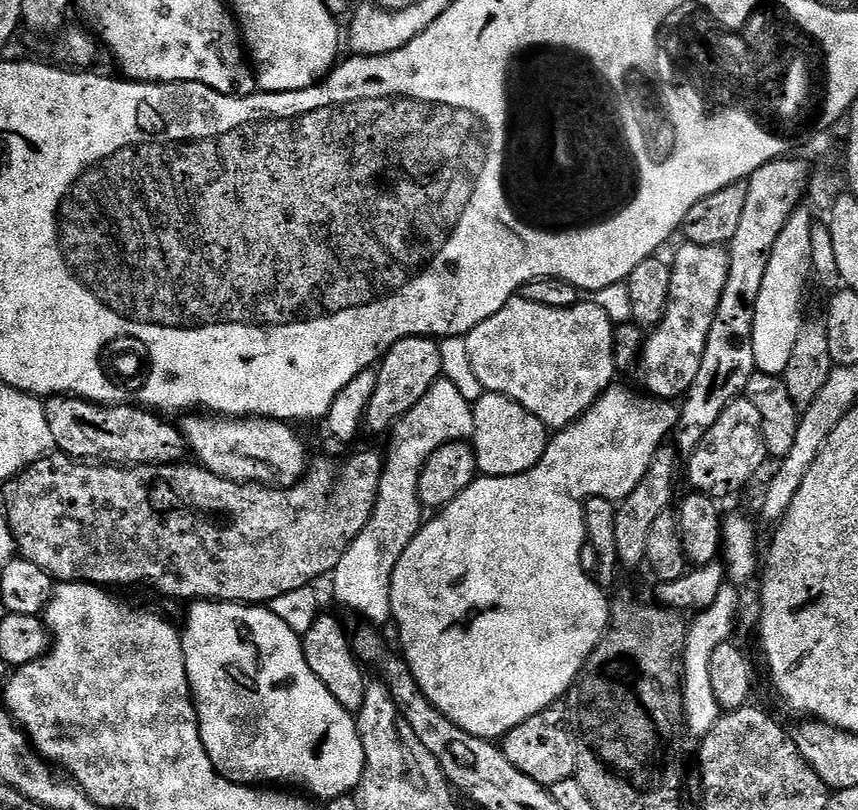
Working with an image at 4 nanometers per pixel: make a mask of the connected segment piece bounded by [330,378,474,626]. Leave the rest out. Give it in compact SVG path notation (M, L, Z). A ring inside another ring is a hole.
M437 380L434 386L390 429L392 441L388 444L388 456L383 457L378 498L366 530L354 538L352 545L342 554L342 562L331 572L332 592L344 608L349 608L372 626L389 623L392 620L390 582L402 550L410 546L416 531L422 526L420 512L422 505L418 498L418 482L424 464L438 450L452 440L467 441L474 430L473 405L462 394L458 394L454 382Z

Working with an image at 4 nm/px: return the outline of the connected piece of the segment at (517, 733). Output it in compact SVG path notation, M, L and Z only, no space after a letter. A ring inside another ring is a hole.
M567 703L551 704L546 710L526 718L526 722L514 726L514 730L503 736L502 747L506 758L510 758L510 763L516 769L522 770L526 778L534 778L534 782L549 790L554 782L566 782L566 778L576 775L578 746Z

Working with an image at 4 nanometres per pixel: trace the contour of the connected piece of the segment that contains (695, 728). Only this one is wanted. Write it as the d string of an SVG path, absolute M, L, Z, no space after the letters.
M725 582L718 593L718 598L706 610L695 613L688 625L686 650L684 651L684 679L682 691L684 693L684 711L687 713L686 728L692 731L696 738L703 738L709 729L720 719L722 711L714 698L714 690L710 686L709 665L714 650L720 643L733 639L732 619L740 608L741 589L731 582Z

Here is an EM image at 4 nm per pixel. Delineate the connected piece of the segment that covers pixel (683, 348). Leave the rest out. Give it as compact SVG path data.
M681 243L676 257L671 257L670 298L662 322L647 333L642 359L638 364L640 380L647 395L657 400L679 401L698 378L698 366L706 350L706 338L728 273L728 250L724 246L698 246Z

